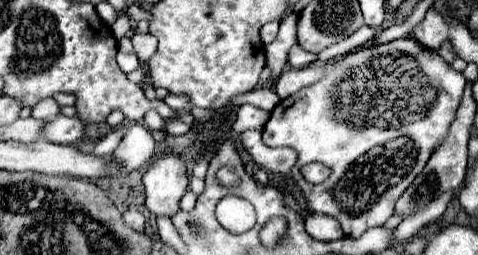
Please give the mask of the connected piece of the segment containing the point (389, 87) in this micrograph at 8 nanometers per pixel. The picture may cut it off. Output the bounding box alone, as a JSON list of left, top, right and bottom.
[263,37,457,237]

